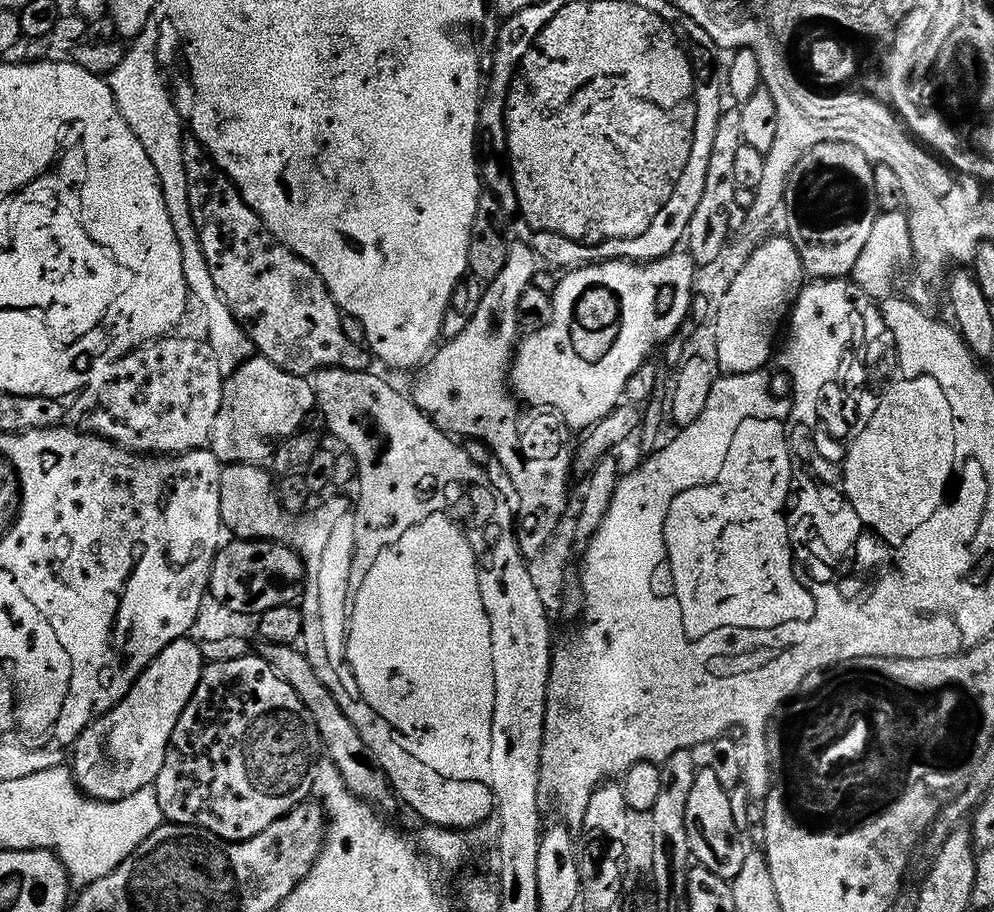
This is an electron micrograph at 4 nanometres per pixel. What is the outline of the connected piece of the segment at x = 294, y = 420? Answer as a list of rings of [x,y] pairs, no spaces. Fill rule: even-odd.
[[[249,358],[243,361],[239,365],[238,371],[240,373],[233,380],[231,377],[227,381],[222,419],[216,429],[216,435],[212,438],[210,451],[225,466],[234,464],[259,465],[264,462],[260,460],[271,461],[277,447],[295,436],[307,425],[304,423],[307,422],[308,415],[311,412],[315,413],[318,408],[316,389],[311,379],[295,376],[292,372],[282,370],[278,366],[274,366],[274,362],[263,358]]]

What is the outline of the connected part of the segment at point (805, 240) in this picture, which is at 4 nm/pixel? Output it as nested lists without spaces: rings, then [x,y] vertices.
[[[826,142],[814,146],[794,168],[788,180],[786,211],[788,210],[788,229],[786,235],[804,263],[805,273],[819,280],[842,280],[851,277],[855,263],[861,257],[875,220],[881,216],[882,209],[876,200],[874,190],[874,165],[866,154],[846,142]]]

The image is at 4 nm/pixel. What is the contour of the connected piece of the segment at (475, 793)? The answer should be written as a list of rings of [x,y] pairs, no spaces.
[[[396,748],[396,777],[391,780],[395,795],[404,800],[429,825],[437,828],[469,830],[476,828],[483,820],[488,820],[498,808],[496,793],[482,782],[460,780],[460,776],[448,776],[448,772],[440,772],[440,768],[432,768],[430,764],[416,764],[412,760],[416,756],[408,756],[404,748]]]

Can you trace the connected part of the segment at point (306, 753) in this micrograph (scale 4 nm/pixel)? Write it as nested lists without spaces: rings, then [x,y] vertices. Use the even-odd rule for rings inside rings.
[[[249,654],[237,661],[224,661],[209,663],[204,669],[204,676],[200,685],[193,694],[192,700],[185,708],[177,728],[173,732],[171,747],[168,750],[168,758],[165,760],[165,768],[155,782],[155,790],[160,799],[160,805],[164,811],[164,819],[169,824],[178,824],[185,828],[202,828],[206,832],[212,832],[215,836],[221,836],[224,840],[239,842],[249,840],[262,830],[274,826],[283,816],[289,816],[296,808],[309,799],[308,796],[316,788],[316,771],[320,768],[320,756],[322,760],[322,745],[320,731],[310,714],[310,710],[302,702],[302,698],[277,674],[276,669],[260,654]]]

